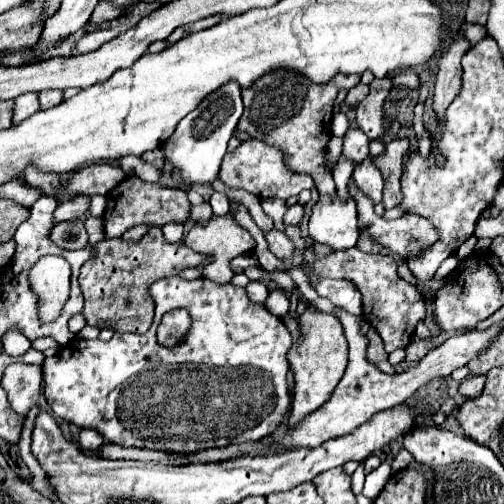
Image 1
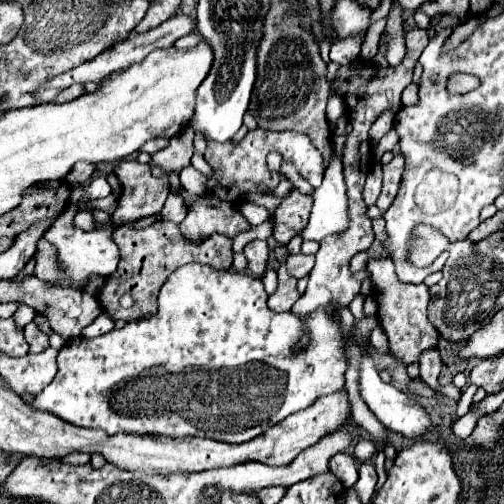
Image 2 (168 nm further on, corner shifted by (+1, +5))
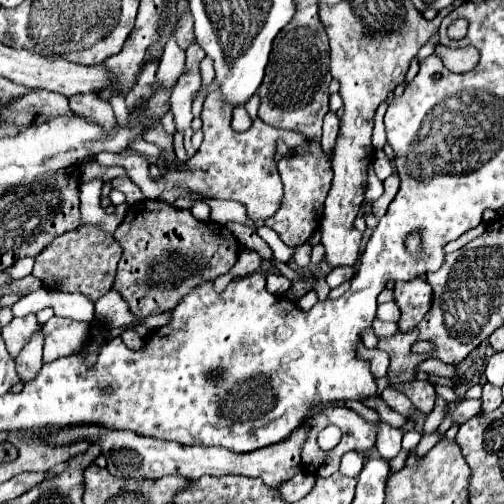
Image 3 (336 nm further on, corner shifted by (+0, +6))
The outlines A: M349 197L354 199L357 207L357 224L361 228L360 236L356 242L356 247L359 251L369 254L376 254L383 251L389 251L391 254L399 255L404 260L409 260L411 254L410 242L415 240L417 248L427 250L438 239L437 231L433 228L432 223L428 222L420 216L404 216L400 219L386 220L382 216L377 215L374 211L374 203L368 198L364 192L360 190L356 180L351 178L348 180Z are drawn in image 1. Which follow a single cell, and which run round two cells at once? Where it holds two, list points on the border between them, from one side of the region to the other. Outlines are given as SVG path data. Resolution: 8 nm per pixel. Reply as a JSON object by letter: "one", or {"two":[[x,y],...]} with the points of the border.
{"A":{"two":[[361,230],[364,229],[384,250]]}}

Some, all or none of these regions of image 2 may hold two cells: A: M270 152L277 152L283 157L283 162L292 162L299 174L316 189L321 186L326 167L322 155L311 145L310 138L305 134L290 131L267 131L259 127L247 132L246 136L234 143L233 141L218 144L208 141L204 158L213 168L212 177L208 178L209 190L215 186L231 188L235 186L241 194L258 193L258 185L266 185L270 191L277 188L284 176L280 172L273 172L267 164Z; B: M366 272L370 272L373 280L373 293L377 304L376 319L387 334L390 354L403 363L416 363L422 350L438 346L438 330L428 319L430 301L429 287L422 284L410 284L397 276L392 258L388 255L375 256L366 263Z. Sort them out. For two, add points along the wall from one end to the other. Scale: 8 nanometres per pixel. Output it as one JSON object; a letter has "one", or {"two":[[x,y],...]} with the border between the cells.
{"A":"one","B":"one"}

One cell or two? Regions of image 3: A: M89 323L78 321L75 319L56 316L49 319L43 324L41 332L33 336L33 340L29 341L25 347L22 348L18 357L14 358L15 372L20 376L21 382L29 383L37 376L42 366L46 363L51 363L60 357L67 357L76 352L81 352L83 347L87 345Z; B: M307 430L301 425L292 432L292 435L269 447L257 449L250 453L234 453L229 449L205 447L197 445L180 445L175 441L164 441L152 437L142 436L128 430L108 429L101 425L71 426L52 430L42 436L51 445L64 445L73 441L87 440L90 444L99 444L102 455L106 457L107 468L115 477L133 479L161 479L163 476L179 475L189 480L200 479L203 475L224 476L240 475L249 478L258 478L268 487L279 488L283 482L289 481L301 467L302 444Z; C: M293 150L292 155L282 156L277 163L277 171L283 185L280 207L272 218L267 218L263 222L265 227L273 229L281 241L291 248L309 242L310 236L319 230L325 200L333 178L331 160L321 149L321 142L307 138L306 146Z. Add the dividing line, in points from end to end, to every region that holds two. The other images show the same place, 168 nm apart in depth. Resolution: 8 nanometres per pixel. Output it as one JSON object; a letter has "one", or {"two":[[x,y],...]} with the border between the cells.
{"A":{"two":[[41,331],[43,335],[42,361],[44,363]]},"B":"one","C":"one"}

